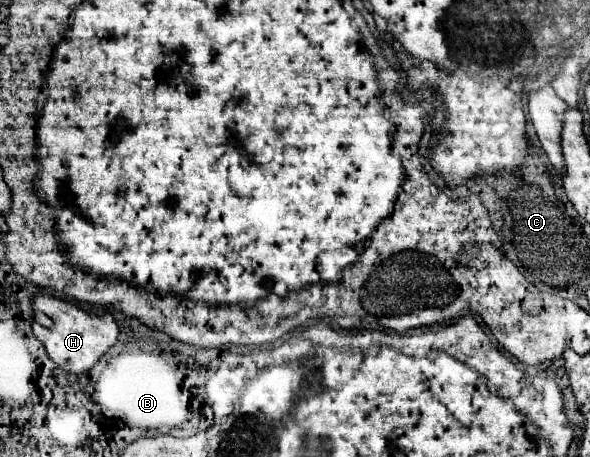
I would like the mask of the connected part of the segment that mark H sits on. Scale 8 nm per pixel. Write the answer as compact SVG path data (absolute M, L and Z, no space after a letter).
M39 294L33 298L33 306L37 312L43 312L45 316L49 316L53 320L53 328L45 328L41 324L33 324L33 334L43 342L49 358L65 372L71 374L83 374L87 370L93 368L93 364L117 342L117 324L111 318L111 314L103 314L103 316L91 316L87 312L83 312L81 308L63 302L59 298L47 296L47 294Z

